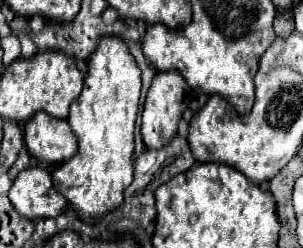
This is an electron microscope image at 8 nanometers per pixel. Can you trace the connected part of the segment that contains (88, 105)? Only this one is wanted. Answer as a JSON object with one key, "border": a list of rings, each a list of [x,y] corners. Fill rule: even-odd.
{"border":[[[103,36],[87,60],[85,86],[81,96],[71,104],[69,126],[77,136],[79,150],[53,172],[55,186],[85,220],[117,208],[123,202],[123,190],[133,180],[133,132],[139,112],[141,72],[127,44],[119,36]]]}

